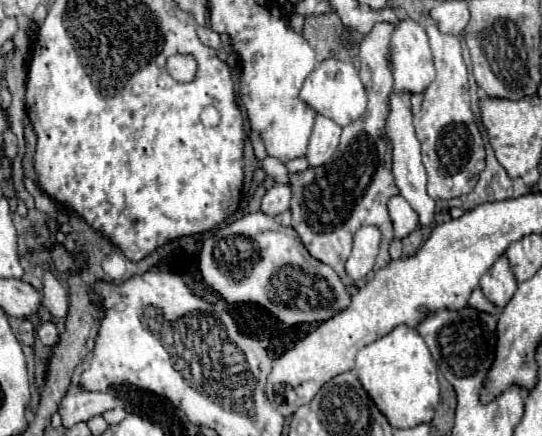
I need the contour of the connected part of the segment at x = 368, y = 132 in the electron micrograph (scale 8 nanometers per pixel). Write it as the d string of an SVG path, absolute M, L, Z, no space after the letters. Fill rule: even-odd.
M379 23L361 41L359 77L367 93L365 115L357 123L343 127L341 143L329 163L289 175L291 227L297 231L309 255L329 263L345 285L353 285L345 273L345 261L351 253L351 243L357 229L375 225L383 235L383 247L379 249L375 269L381 269L391 261L389 243L393 241L393 225L387 213L387 201L399 193L391 173L389 137L385 135L385 115L389 111L387 101L393 93L393 75L389 63L389 41L393 29L395 27L391 23Z

